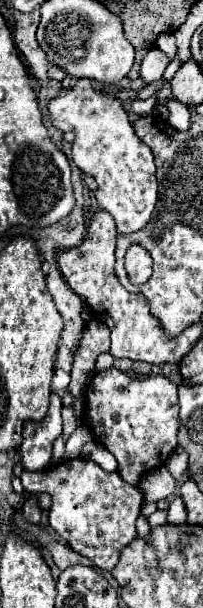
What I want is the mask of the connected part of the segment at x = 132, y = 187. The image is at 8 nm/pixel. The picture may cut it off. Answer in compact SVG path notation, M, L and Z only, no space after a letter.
M78 79L74 87L62 89L60 95L48 103L48 115L50 123L62 133L76 133L72 159L84 173L96 179L96 201L114 217L118 233L142 229L150 221L158 199L156 167L150 147L136 137L122 101L110 93L92 89L88 79Z

